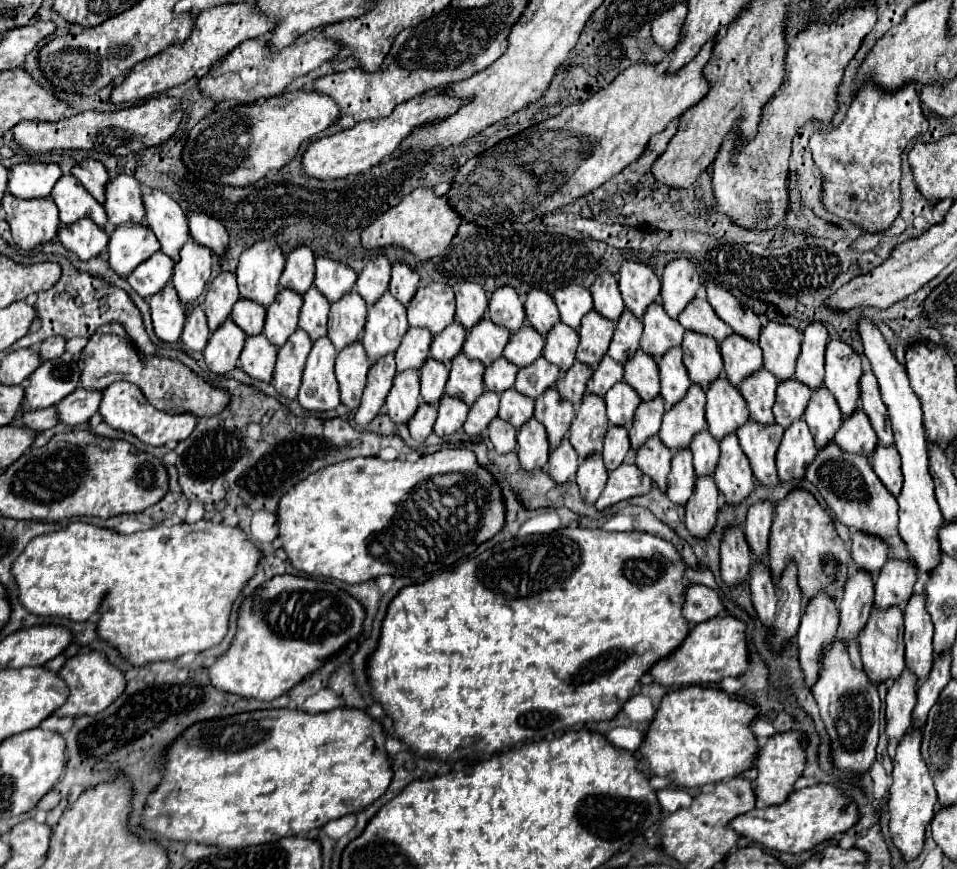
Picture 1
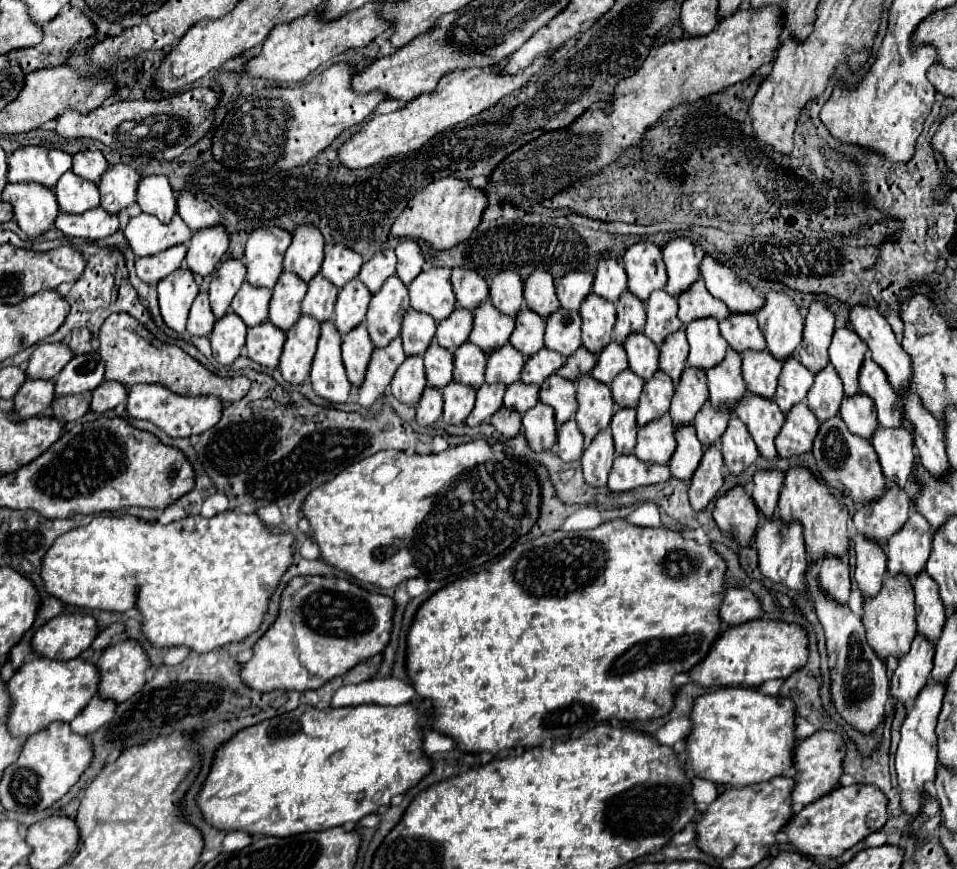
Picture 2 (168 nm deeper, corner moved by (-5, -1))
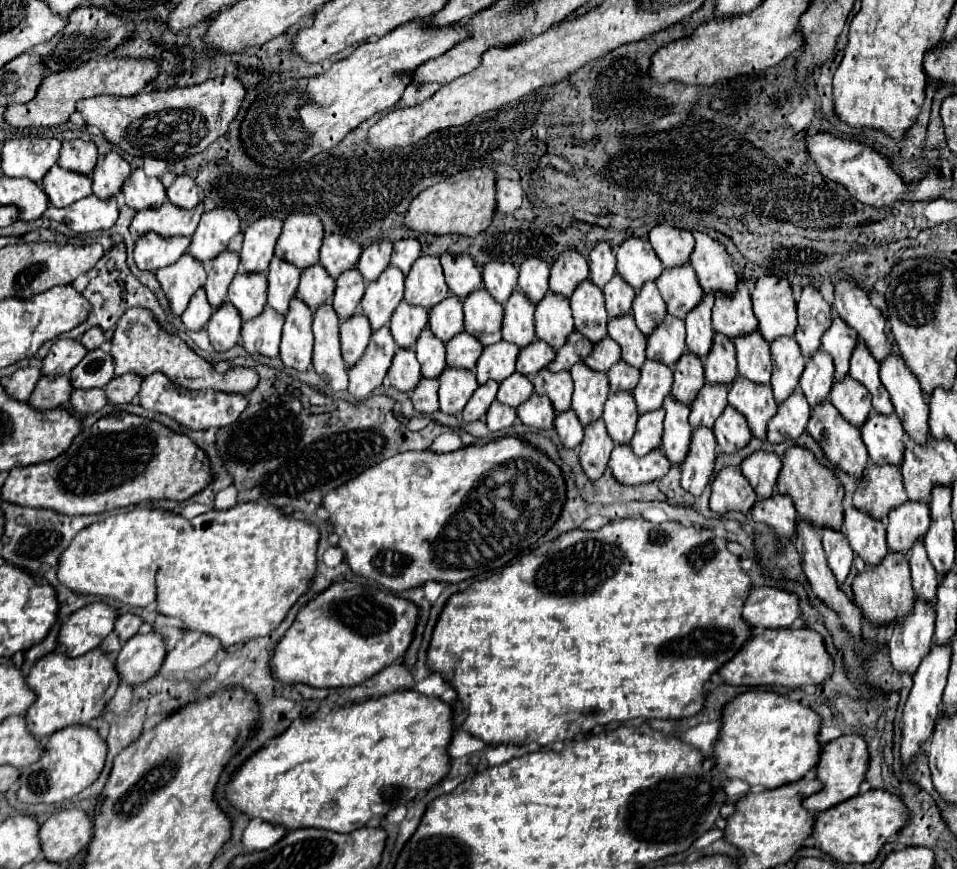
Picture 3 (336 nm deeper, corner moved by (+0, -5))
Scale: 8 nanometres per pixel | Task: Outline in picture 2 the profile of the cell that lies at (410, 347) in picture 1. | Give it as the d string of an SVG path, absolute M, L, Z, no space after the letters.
M408 309L402 321L402 341L404 341L404 353L410 355L424 355L428 345L432 343L436 335L436 321L426 315L418 313L414 309Z

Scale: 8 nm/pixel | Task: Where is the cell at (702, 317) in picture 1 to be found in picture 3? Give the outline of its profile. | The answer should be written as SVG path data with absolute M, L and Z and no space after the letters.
M689 263L673 267L671 271L665 269L655 283L667 303L667 311L679 319L685 319L685 315L703 299L703 289Z

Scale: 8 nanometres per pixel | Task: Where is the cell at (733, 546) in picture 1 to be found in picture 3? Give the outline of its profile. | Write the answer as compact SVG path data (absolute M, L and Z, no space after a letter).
M731 465L723 467L711 483L709 507L719 515L723 515L731 509L749 513L755 499L757 499L757 495L753 491L753 487L747 483L747 479L743 477L739 467L731 467Z

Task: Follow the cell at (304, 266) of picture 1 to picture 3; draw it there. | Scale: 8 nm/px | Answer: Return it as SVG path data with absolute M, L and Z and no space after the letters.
M287 215L275 245L275 255L299 269L319 263L323 225L317 215Z

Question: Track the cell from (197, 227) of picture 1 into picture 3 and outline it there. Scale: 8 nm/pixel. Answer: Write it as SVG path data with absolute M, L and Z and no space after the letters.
M179 175L167 189L167 197L171 203L185 209L193 209L201 201L199 187L195 187L195 181L189 175Z

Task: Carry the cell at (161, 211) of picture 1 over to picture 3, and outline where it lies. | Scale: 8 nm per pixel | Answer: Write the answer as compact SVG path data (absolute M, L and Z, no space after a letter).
M133 169L131 173L127 183L123 183L123 197L131 209L161 207L167 201L165 187L157 177L147 177L143 169Z

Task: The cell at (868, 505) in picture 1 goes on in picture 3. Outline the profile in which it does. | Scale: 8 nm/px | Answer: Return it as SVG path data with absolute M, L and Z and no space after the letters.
M823 401L823 403L819 403L819 407L813 409L811 419L807 423L807 431L823 447L823 451L825 451L825 455L829 459L829 465L833 469L843 469L853 477L863 475L863 469L865 469L865 465L869 461L869 455L867 455L867 449L865 449L865 445L861 441L861 431L857 427L853 427L851 423L847 423L843 419L843 415L839 415L839 411L833 407L831 401Z

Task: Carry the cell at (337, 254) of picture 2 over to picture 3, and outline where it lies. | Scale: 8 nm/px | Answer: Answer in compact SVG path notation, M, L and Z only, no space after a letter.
M327 235L319 251L319 261L327 269L327 273L333 279L337 279L343 271L355 267L359 255L361 255L361 247L353 239L341 235Z

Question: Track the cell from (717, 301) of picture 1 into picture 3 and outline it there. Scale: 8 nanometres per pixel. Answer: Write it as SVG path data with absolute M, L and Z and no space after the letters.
M693 231L695 249L691 253L691 265L699 277L703 291L723 291L731 295L737 287L737 271L733 269L733 261L725 247L711 239L707 233Z

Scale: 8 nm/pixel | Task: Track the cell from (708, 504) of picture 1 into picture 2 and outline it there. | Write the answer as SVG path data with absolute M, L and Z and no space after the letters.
M718 445L706 449L704 457L688 485L690 505L694 511L706 509L706 505L718 495L718 491L724 483L722 467L724 467L724 461L722 461L722 453L720 453Z

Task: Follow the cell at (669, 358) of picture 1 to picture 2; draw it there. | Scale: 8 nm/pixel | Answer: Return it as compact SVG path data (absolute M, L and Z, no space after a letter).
M680 329L674 335L668 335L668 339L660 345L660 371L670 375L674 385L680 383L682 371L686 369L686 357L688 357L688 341L684 329Z

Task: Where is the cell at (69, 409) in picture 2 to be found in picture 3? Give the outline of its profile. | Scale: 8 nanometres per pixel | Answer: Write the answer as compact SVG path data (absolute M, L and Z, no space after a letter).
M77 389L71 397L71 409L83 417L99 411L105 405L107 405L107 395L103 389L87 389L87 391Z

